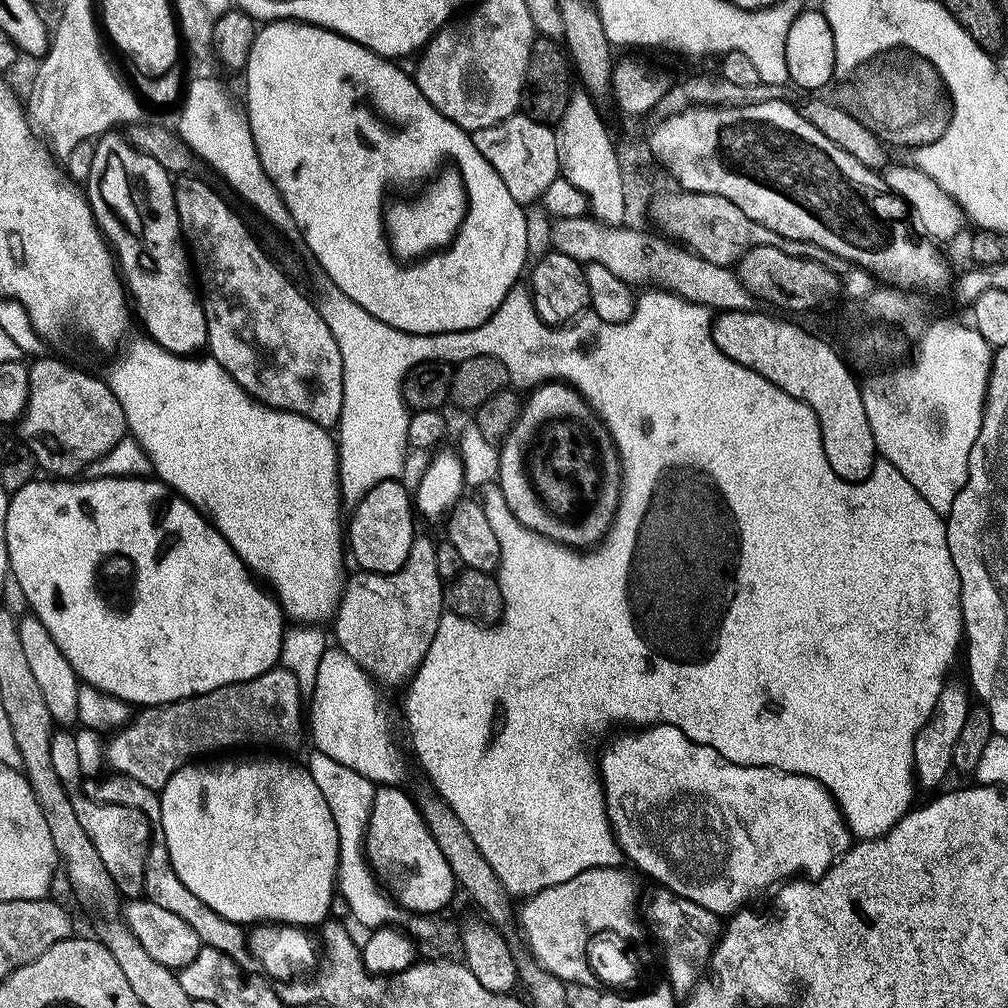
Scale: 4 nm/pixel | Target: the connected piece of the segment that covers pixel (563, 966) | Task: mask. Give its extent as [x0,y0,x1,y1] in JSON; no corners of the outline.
[518,867,642,987]

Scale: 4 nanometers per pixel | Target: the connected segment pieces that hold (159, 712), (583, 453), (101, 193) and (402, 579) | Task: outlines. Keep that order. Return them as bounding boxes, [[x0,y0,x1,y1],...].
[[106,666,306,790],[498,399,622,550],[86,134,208,356],[334,534,446,685]]

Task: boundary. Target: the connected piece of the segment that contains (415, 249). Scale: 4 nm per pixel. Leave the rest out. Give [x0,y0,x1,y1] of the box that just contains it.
[386,170,468,262]

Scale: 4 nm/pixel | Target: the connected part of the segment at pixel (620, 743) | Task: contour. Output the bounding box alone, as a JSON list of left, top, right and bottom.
[598,724,854,914]

